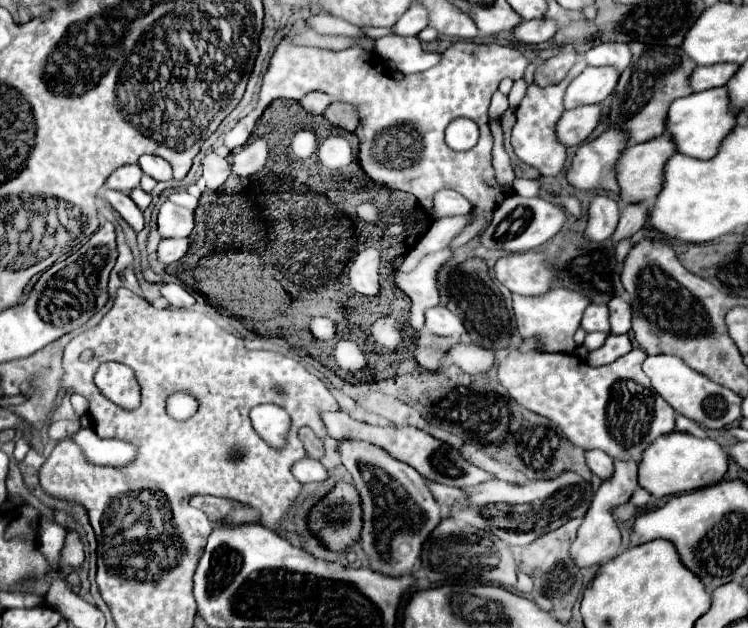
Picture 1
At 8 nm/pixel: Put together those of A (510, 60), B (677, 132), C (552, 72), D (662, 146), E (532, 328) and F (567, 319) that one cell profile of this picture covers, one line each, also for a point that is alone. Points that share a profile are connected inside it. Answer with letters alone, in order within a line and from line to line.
A
B
C
D
E F

